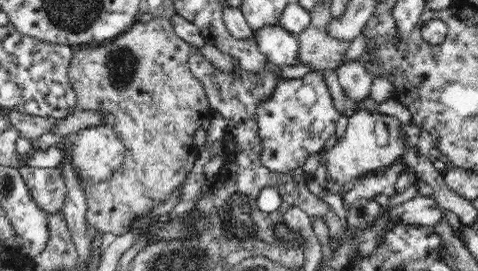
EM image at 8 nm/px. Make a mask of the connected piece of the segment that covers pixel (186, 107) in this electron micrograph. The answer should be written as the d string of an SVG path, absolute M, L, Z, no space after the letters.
M157 17L149 22L138 19L108 44L83 48L73 54L69 79L77 96L77 109L102 111L103 124L118 132L126 147L124 162L108 182L101 180L100 183L88 184L88 180L80 175L79 168L72 164L77 183L86 198L87 223L101 235L108 232L117 236L126 234L136 218L164 204L192 168L199 149L194 144L194 131L212 109L202 83L190 71L190 48L184 39L174 34L169 18Z

